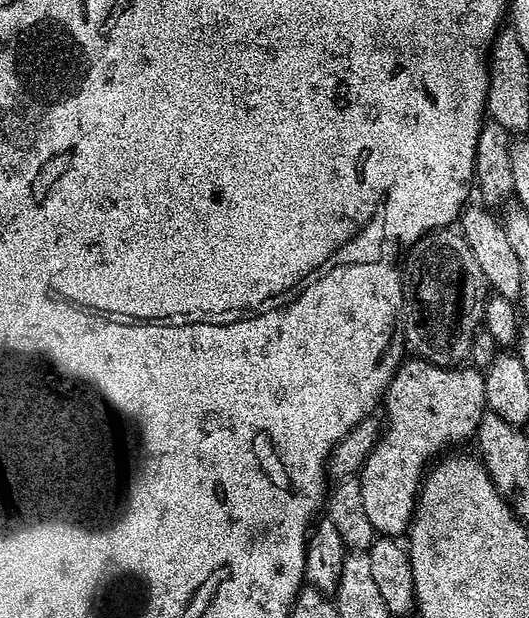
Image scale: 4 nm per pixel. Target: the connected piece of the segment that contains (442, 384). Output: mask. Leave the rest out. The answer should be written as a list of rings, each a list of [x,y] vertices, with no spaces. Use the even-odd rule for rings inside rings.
[[[405,360],[397,368],[388,384],[382,398],[382,410],[388,416],[388,423],[386,419],[376,445],[358,474],[366,519],[370,519],[377,534],[386,537],[399,538],[407,534],[416,511],[420,483],[430,462],[451,450],[448,449],[451,445],[460,445],[467,437],[468,440],[475,438],[478,423],[486,412],[481,370],[411,360]]]

